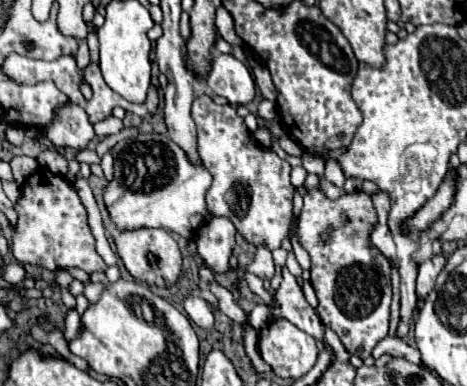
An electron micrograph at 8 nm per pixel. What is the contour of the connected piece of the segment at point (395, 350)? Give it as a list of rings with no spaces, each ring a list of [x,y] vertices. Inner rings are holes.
[[[386,336],[384,340],[378,342],[378,346],[374,348],[372,356],[378,358],[382,354],[390,354],[390,356],[396,356],[396,358],[406,358],[412,364],[420,364],[420,352],[416,348],[408,346],[404,340],[396,338],[396,336]]]

